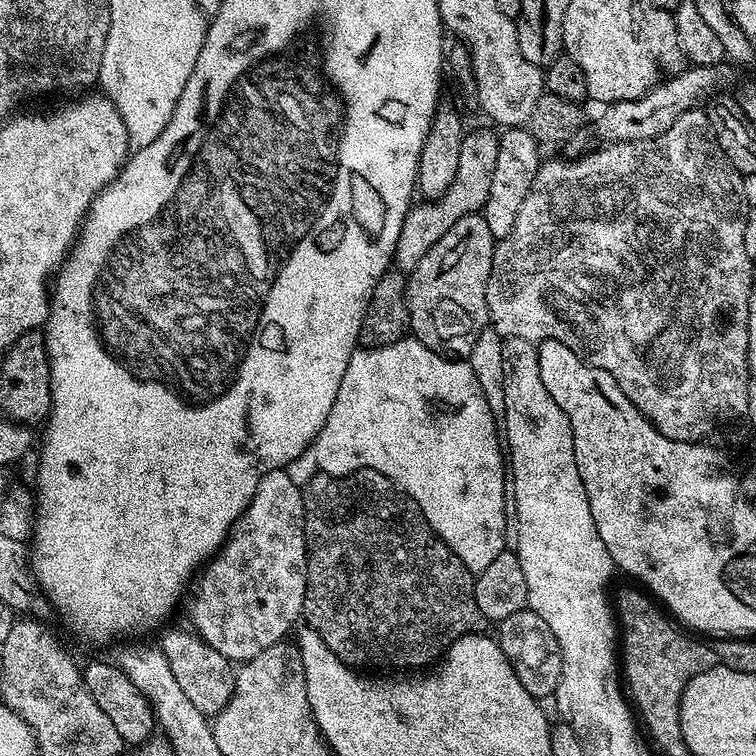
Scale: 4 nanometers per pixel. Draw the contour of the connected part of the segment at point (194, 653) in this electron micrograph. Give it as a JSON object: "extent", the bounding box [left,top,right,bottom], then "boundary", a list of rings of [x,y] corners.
{"extent":[158,628,236,718],"boundary":[[[172,628],[158,641],[158,647],[163,652],[166,662],[170,662],[170,670],[182,689],[182,694],[190,698],[190,703],[203,716],[214,718],[230,702],[236,685],[236,672],[233,661],[227,660],[214,646],[210,646],[197,636],[195,631],[183,632],[180,628]]]}

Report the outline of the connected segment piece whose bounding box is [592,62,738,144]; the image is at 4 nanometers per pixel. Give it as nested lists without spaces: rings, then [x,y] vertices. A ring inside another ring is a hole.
[[[731,63],[698,64],[685,67],[676,76],[661,79],[646,94],[629,100],[619,100],[607,105],[604,113],[592,124],[592,132],[597,141],[604,144],[618,142],[642,142],[654,138],[658,134],[666,134],[682,114],[695,108],[703,109],[714,97],[727,93],[737,83],[737,69]],[[729,87],[729,88],[728,88]]]

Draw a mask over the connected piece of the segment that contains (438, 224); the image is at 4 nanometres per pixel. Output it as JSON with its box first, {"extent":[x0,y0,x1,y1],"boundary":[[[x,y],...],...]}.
{"extent":[394,127,499,274],"boundary":[[[491,127],[476,128],[465,135],[462,142],[462,154],[458,154],[458,174],[454,174],[454,182],[438,199],[431,202],[416,202],[409,207],[406,218],[402,222],[402,230],[398,234],[394,264],[399,271],[410,274],[426,258],[426,250],[458,222],[458,218],[476,214],[483,209],[486,198],[490,198],[490,182],[494,182],[494,165],[498,163],[499,135]]]}

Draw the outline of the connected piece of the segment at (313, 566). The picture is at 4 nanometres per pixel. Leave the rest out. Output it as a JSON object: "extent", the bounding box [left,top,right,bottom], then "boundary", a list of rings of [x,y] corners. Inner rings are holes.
{"extent":[302,468,486,670],"boundary":[[[363,468],[345,476],[331,476],[325,472],[317,472],[310,482],[303,485],[304,494],[304,537],[308,551],[308,581],[304,595],[304,611],[302,620],[307,627],[316,631],[342,658],[342,662],[357,670],[420,670],[431,666],[443,656],[452,643],[458,638],[468,636],[472,632],[483,633],[486,621],[482,610],[478,610],[478,602],[474,602],[474,573],[466,570],[462,558],[438,538],[438,534],[426,522],[422,510],[403,492],[386,474],[378,470]]]}

